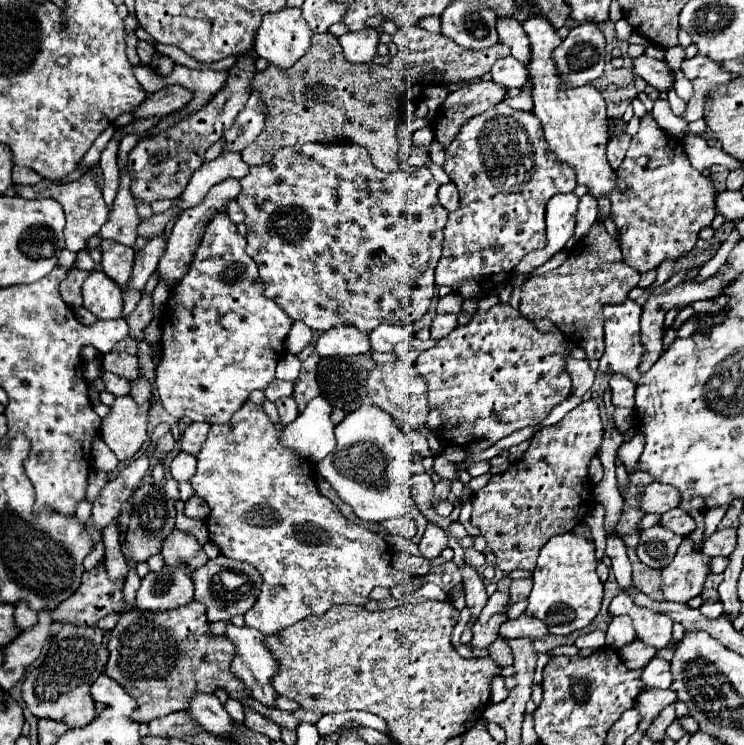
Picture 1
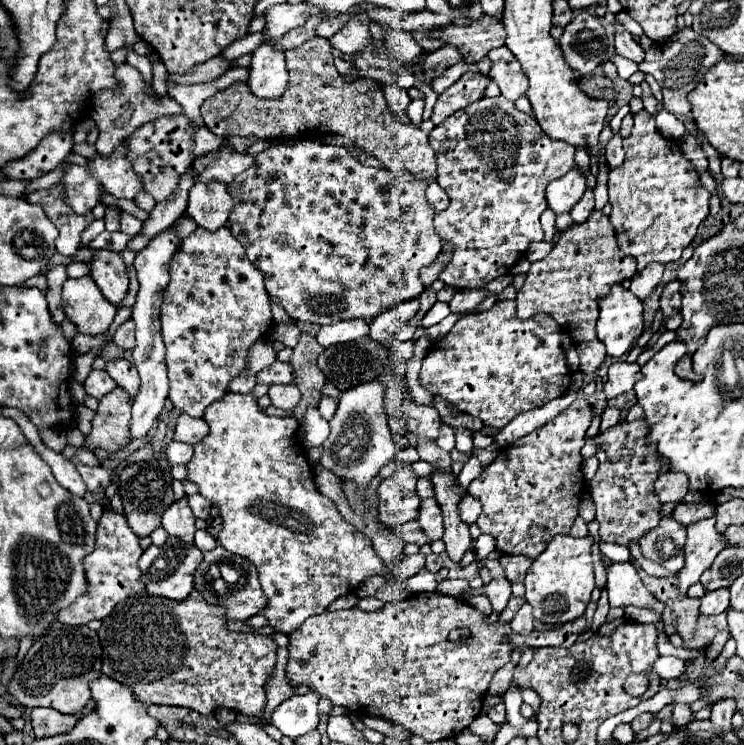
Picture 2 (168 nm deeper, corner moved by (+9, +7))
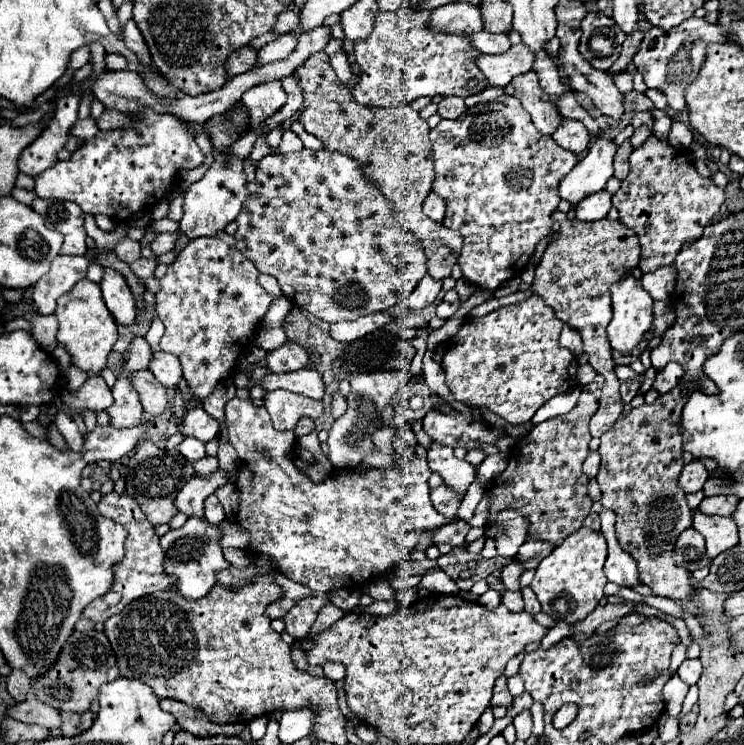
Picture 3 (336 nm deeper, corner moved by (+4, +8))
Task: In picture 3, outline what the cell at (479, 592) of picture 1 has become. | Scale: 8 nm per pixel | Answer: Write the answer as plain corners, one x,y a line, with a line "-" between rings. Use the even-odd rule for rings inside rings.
433,441
427,447
427,461
429,461
431,471
441,473
443,481
459,493
463,493
475,481
473,465
457,459
453,455
453,447
447,447
447,445

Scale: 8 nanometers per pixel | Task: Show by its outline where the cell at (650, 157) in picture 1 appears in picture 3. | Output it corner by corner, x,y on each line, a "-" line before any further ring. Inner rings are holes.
655,135
645,145
633,149
629,165
631,173
613,195
613,207
619,211
619,221
631,227
641,241
639,269
651,273
663,265
673,265
681,247
703,235
703,229
719,211
725,195
711,179
697,173
687,153
659,141

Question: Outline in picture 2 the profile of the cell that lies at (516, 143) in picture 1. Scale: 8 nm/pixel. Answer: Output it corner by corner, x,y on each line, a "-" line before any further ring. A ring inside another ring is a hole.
484,96
448,116
432,130
430,146
436,150
436,180
450,196
450,206
436,214
434,228
442,244
454,246
450,262
440,272
440,280
456,290
484,288
494,278
510,274
512,266
524,258
530,242
544,238
540,214
548,208
546,186
574,166
574,148
562,140
550,140
530,114
516,110
514,102
504,96

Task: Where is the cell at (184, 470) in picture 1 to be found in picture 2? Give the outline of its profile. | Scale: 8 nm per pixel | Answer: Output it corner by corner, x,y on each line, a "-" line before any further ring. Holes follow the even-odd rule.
170,442
166,448
166,458
172,466
176,464
188,464
192,458
192,446
190,444
182,444
182,442

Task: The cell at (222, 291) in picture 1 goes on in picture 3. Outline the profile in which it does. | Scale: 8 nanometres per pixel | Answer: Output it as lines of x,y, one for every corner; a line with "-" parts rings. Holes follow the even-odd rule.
219,231
213,237
199,237
189,241
181,255
167,267
161,279
161,291
157,293
157,315
165,325
165,335
161,337
161,349
173,353
183,367
183,377
187,379
193,397
203,401
219,381
229,377
237,365
239,353
249,351
253,333
259,329
265,311
269,309
271,295
257,281
257,267
235,247
233,235

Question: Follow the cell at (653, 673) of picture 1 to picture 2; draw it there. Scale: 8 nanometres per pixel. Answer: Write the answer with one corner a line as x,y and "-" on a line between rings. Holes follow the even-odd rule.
666,656
666,658
658,658
654,664
652,664
652,670
664,678
664,680
670,680
670,678
676,678
682,674
682,668
684,668
684,660
680,658
674,658
674,656

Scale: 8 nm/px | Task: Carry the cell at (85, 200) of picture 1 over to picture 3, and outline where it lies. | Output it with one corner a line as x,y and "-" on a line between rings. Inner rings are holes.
37,197
31,203
31,209
37,211
45,219
47,227
59,231
65,237
63,247
61,247
61,255
85,255
87,253
87,245
85,245
87,233
85,233
85,227
83,227
83,211
81,211
81,207
77,207
71,201
53,201
53,199
39,199

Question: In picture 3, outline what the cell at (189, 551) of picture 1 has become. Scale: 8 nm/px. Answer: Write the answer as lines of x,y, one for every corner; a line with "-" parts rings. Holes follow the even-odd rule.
217,469
215,473
211,473
209,477
201,477
201,475
193,475
185,487
179,491
175,505
179,511
183,511
185,515
191,517
203,517
203,501
213,495
219,487
223,487
227,483
227,473
223,469

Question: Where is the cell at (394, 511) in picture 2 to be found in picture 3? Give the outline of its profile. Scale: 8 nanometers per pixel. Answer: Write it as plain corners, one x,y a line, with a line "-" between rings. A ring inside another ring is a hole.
233,397
225,407
225,419
227,419
227,437
229,437
231,445
235,447
235,451
239,453
239,461
241,461
239,479
237,479
241,507
237,513
237,523
241,527
245,527
251,535
249,551
253,555
271,557
271,561
283,575
307,585
315,593
315,597
299,601
283,619
287,625
287,633
291,637
295,637
297,641
309,633
319,609
329,601
327,593
331,589
357,587
357,585
367,583
373,575
383,575
389,569
401,567
403,563
409,561
409,555
415,549
427,549
433,545
433,539
431,539
433,531
437,531
439,527
443,527
447,523
453,523
455,519
469,521
475,513
477,503
481,501
481,497
485,493
481,489
481,481
493,481
507,467
505,453
489,455
479,467
479,481
471,483
471,487
468,487
461,507
459,507
459,513
453,519
447,519
447,517
439,515
431,505
429,485
427,485
431,469
427,467
427,459
407,457
407,455
397,453
397,461
391,467
379,467
379,469
373,467
373,469
369,469
369,473
359,473
355,469
343,469
343,471
337,471
337,475
331,475
321,483
313,483
305,475
299,475
299,467
293,465
297,441
295,433
293,431
283,431
283,433
275,431
265,407
255,407
247,399

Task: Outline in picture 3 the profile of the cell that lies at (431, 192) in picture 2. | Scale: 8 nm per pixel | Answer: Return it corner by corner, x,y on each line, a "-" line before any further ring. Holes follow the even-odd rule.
429,193
429,197
423,201
423,213
431,221
441,223
443,215
445,215
445,203
443,203
443,199
439,199
439,195
435,195
435,193

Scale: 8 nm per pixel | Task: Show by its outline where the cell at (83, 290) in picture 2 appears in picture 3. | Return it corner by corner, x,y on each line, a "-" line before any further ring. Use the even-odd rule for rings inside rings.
79,281
67,295
57,299
55,317
59,319
57,343
71,355
71,363
85,371
87,375
101,375
107,367
107,357
117,341
117,323
105,307
101,289
93,281

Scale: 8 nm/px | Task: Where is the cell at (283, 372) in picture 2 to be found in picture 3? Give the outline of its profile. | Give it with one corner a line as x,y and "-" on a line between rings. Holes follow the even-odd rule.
287,339
281,347
269,351
265,361
267,361
269,371
289,373
289,371
299,371
299,369
307,367
309,357
307,357
307,351
299,343

